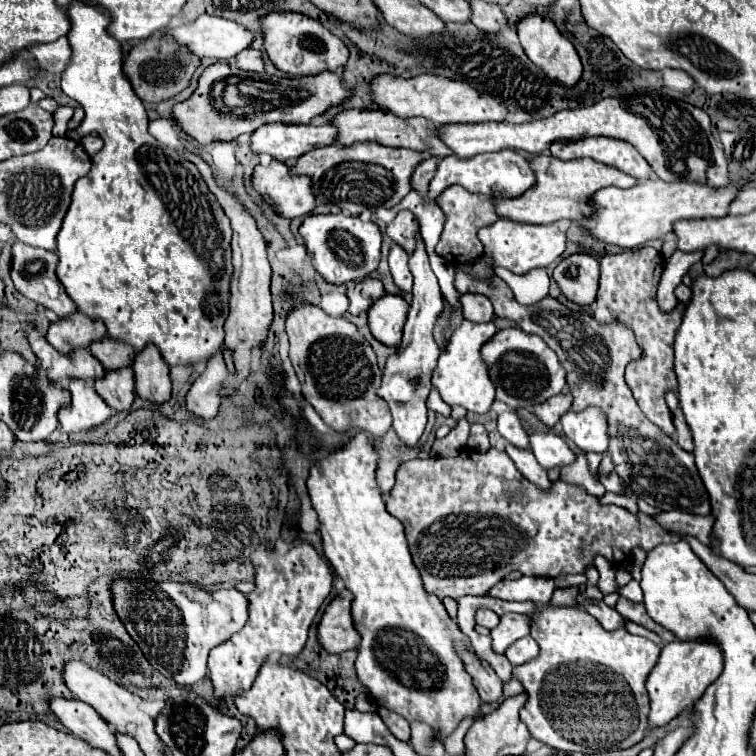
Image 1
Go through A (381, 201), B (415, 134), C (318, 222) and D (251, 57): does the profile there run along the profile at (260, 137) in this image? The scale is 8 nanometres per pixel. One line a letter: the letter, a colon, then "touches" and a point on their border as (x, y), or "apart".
A: touches (311, 150)
B: touches (336, 131)
C: apart
D: apart

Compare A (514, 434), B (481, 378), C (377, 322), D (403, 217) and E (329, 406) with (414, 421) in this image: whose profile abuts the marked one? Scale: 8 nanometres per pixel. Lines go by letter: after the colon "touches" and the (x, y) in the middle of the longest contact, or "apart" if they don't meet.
A: apart
B: touches (434, 367)
C: touches (403, 325)
D: touches (415, 246)
E: touches (384, 399)

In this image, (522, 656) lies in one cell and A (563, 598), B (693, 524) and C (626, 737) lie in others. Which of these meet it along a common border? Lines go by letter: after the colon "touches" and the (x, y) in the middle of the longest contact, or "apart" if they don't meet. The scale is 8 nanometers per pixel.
A: apart
B: apart
C: touches (535, 656)

